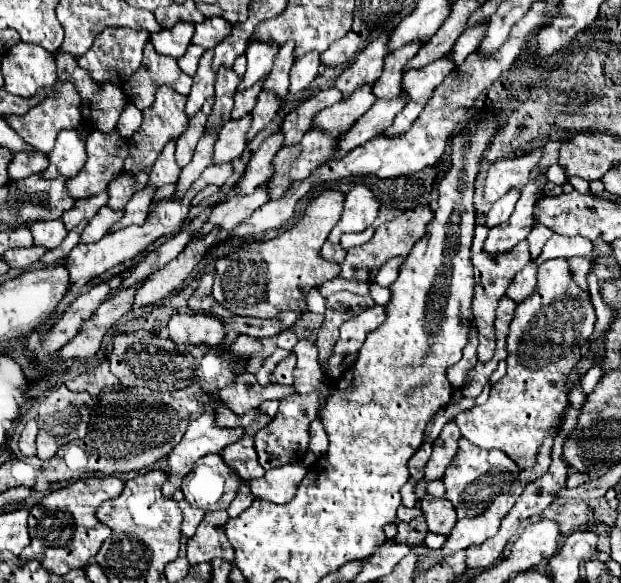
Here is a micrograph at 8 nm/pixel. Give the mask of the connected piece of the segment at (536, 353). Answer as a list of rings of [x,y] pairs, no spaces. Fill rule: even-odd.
[[[556,258],[540,264],[534,294],[516,306],[514,320],[510,322],[506,376],[494,384],[486,404],[456,416],[454,422],[462,438],[480,448],[504,450],[520,470],[532,468],[540,444],[552,436],[552,428],[556,428],[556,420],[560,420],[560,412],[566,408],[568,394],[564,382],[576,360],[580,360],[580,346],[592,334],[594,324],[592,302],[572,282],[566,260]]]

